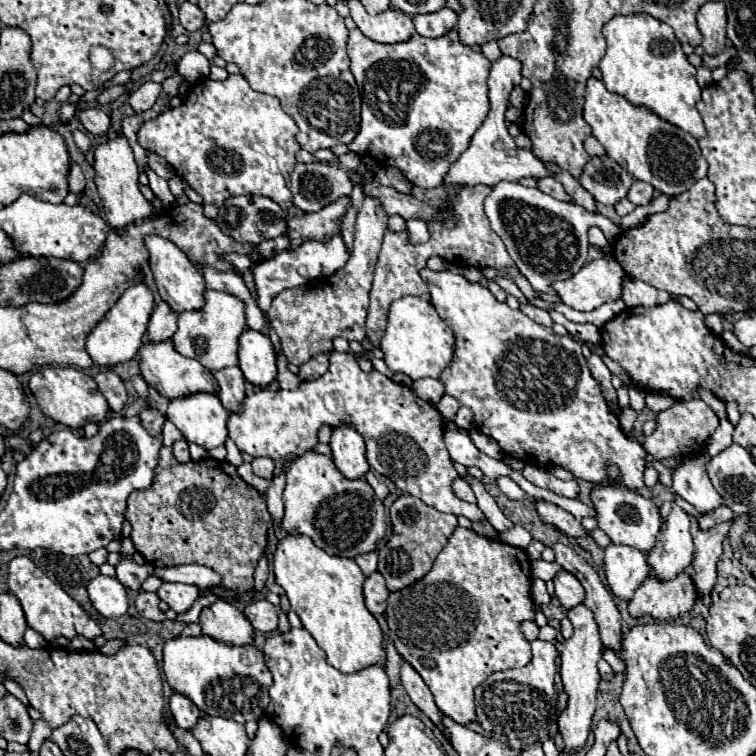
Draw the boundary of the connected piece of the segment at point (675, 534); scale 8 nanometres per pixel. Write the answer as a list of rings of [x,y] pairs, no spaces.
[[[665,502],[659,508],[663,526],[657,534],[655,548],[647,554],[649,576],[667,582],[685,572],[693,560],[693,538],[687,512],[675,502]]]

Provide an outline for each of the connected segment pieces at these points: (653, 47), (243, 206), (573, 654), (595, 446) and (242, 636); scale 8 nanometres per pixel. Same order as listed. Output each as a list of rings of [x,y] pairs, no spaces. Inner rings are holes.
[[[615,16],[603,26],[607,52],[599,62],[603,84],[609,92],[623,96],[635,106],[645,106],[665,122],[689,132],[693,138],[707,134],[705,124],[695,108],[701,100],[701,88],[695,80],[695,68],[687,62],[679,40],[669,24],[649,16]]]
[[[265,196],[229,198],[229,202],[225,202],[219,208],[217,224],[221,226],[223,234],[235,238],[237,242],[251,242],[251,244],[259,244],[263,240],[271,240],[271,238],[283,236],[287,232],[285,210],[277,202],[273,202],[271,198],[265,198]]]
[[[581,602],[579,606],[571,608],[567,618],[573,624],[573,636],[563,644],[563,652],[561,652],[561,678],[563,678],[563,686],[565,692],[569,694],[569,702],[567,708],[559,714],[559,728],[567,746],[567,752],[577,750],[585,744],[589,728],[591,728],[591,718],[595,712],[595,694],[597,694],[597,686],[599,686],[599,670],[597,670],[597,662],[603,656],[603,646],[601,646],[601,638],[597,634],[597,622],[593,618],[593,612]]]
[[[425,268],[425,270],[421,270],[421,278],[423,278],[423,280],[427,282],[427,286],[429,286],[431,302],[433,302],[433,306],[435,306],[439,318],[441,318],[441,320],[453,330],[453,334],[455,334],[453,358],[451,358],[449,366],[441,372],[439,380],[443,382],[445,392],[447,392],[449,396],[453,396],[461,406],[467,406],[467,408],[473,412],[473,418],[475,418],[477,428],[479,428],[483,434],[491,436],[491,438],[499,444],[499,448],[501,448],[501,452],[503,452],[505,456],[523,460],[523,462],[533,464],[533,466],[563,466],[563,468],[567,468],[569,472],[573,472],[575,478],[583,478],[583,480],[589,480],[589,482],[593,482],[593,484],[605,482],[605,478],[607,478],[607,468],[609,468],[609,466],[615,466],[615,468],[619,470],[617,482],[619,482],[621,486],[627,486],[629,490],[641,490],[641,488],[645,486],[645,484],[643,484],[643,468],[645,468],[645,466],[643,466],[643,456],[645,456],[645,450],[641,448],[639,442],[633,442],[631,438],[627,438],[627,436],[621,432],[617,416],[609,410],[609,406],[607,406],[607,402],[605,402],[605,398],[603,398],[603,394],[601,394],[601,386],[593,380],[593,376],[591,376],[591,372],[589,372],[589,368],[587,368],[585,356],[581,354],[581,346],[579,346],[577,342],[573,342],[571,336],[559,336],[559,334],[555,334],[551,328],[533,322],[533,320],[531,320],[529,316],[525,316],[521,310],[511,310],[505,302],[503,302],[503,304],[497,302],[495,296],[493,296],[487,288],[483,288],[481,284],[471,284],[471,282],[467,282],[463,276],[453,274],[453,272],[449,272],[449,270],[433,272],[433,270]]]
[[[225,600],[203,608],[199,616],[199,626],[205,636],[217,642],[229,642],[231,646],[253,644],[255,638],[251,622],[231,602]]]

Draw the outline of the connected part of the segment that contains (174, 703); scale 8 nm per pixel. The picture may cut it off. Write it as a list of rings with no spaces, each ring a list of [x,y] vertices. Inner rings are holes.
[[[173,694],[171,696],[169,710],[171,710],[171,716],[173,716],[175,724],[183,730],[193,730],[199,716],[201,716],[197,706],[193,706],[193,702],[189,702],[189,698],[185,698],[183,694]]]

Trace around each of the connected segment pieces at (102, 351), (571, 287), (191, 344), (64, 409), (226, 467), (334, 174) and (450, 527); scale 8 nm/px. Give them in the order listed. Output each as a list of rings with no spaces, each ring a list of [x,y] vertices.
[[[145,282],[129,286],[123,292],[123,296],[115,302],[115,306],[103,316],[103,320],[85,338],[85,352],[91,356],[91,360],[101,368],[131,360],[137,354],[137,350],[143,346],[143,336],[145,336],[153,306],[155,306],[153,294],[145,286]]]
[[[603,256],[585,264],[575,276],[565,282],[555,282],[553,288],[561,300],[575,310],[595,310],[605,302],[621,298],[625,270],[613,256]]]
[[[205,292],[205,306],[195,312],[183,312],[177,320],[173,346],[179,354],[199,360],[207,370],[223,370],[237,364],[237,340],[245,330],[245,304],[227,292]]]
[[[47,366],[41,372],[35,372],[29,380],[29,388],[41,412],[69,428],[83,428],[87,422],[101,424],[109,412],[105,396],[97,390],[97,382],[71,366]]]
[[[163,446],[159,450],[159,462],[157,462],[157,468],[155,468],[155,478],[153,478],[153,484],[147,488],[147,490],[135,490],[129,498],[127,498],[127,512],[125,512],[125,518],[131,522],[133,530],[131,530],[131,540],[137,548],[137,552],[143,554],[143,558],[151,564],[151,566],[181,566],[181,564],[201,564],[201,566],[209,566],[211,570],[215,570],[219,576],[221,576],[221,582],[219,582],[219,588],[225,588],[225,590],[235,590],[235,592],[247,592],[247,590],[253,590],[253,572],[257,568],[257,562],[267,546],[267,528],[271,524],[271,514],[267,512],[267,506],[265,506],[265,498],[263,494],[259,494],[253,486],[249,486],[239,474],[237,474],[237,468],[231,466],[229,462],[225,460],[213,460],[213,458],[207,458],[207,460],[199,460],[199,462],[187,462],[187,464],[181,464],[173,458],[173,452],[169,446]]]
[[[347,152],[343,156],[337,158],[337,164],[323,164],[323,162],[313,162],[313,164],[301,164],[297,162],[291,180],[289,180],[289,188],[295,200],[295,206],[301,208],[303,212],[317,212],[321,208],[325,208],[329,202],[335,202],[339,196],[351,194],[353,190],[353,180],[351,180],[351,172],[357,172],[361,166],[359,156],[353,152]]]
[[[403,494],[399,496],[391,508],[389,508],[391,524],[393,524],[393,536],[385,544],[383,550],[379,550],[379,568],[381,574],[387,580],[387,588],[391,592],[397,592],[419,578],[423,578],[431,566],[437,554],[443,550],[445,542],[449,540],[449,534],[457,528],[457,518],[453,514],[443,514],[431,506],[427,506],[423,500]]]

